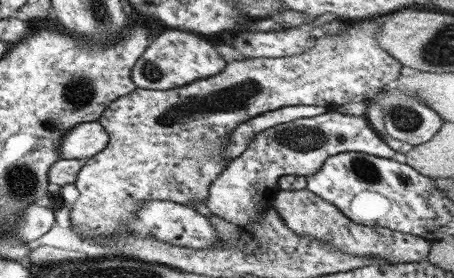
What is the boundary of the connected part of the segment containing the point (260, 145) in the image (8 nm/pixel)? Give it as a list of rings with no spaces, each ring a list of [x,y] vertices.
[[[328,109],[321,115],[280,123],[253,134],[247,148],[227,162],[224,171],[211,181],[206,197],[212,215],[236,226],[257,222],[278,192],[277,180],[283,175],[311,175],[327,157],[345,152],[361,152],[404,163],[404,154],[395,152],[371,129],[366,118]]]

